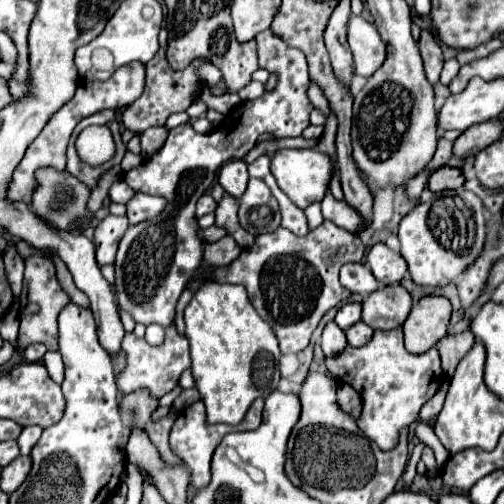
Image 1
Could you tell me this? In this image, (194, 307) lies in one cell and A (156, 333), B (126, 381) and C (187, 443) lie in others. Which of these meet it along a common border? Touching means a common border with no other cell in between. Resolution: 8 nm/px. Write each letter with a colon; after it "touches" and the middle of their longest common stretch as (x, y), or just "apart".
A: apart
B: touches (189, 349)
C: touches (226, 423)

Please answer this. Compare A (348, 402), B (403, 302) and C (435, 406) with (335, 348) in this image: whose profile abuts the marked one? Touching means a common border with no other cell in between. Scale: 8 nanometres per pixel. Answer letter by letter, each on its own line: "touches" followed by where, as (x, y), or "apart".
A: apart
B: apart
C: apart

